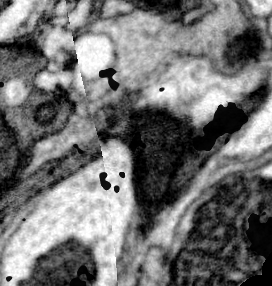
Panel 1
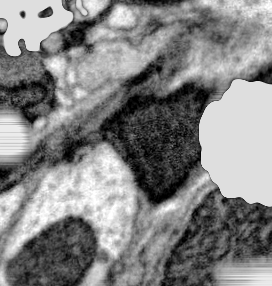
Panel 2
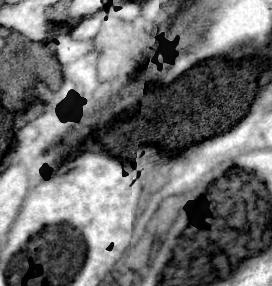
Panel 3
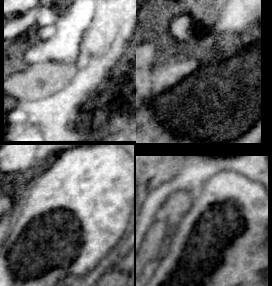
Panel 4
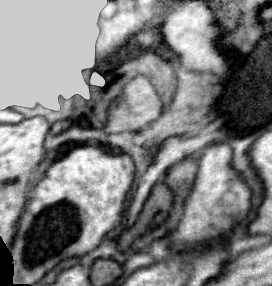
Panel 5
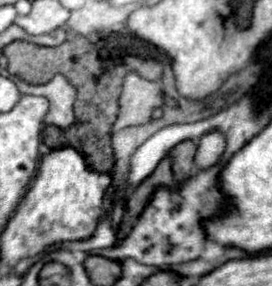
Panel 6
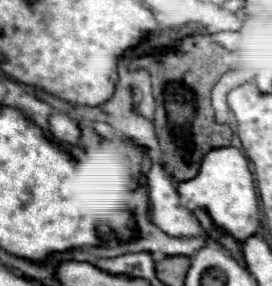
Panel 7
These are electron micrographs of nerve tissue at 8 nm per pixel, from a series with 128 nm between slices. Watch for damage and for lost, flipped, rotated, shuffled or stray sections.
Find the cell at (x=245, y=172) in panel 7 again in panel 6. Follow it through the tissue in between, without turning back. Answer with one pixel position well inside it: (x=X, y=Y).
(x=65, y=200)

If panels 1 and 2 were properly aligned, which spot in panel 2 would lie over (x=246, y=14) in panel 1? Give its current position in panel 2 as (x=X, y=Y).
(x=257, y=16)

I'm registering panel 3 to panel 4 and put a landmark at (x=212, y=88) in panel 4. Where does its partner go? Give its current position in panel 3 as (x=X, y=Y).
(x=223, y=77)

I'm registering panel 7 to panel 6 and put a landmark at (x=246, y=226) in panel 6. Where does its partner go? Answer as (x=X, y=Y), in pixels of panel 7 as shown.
(x=32, y=220)

